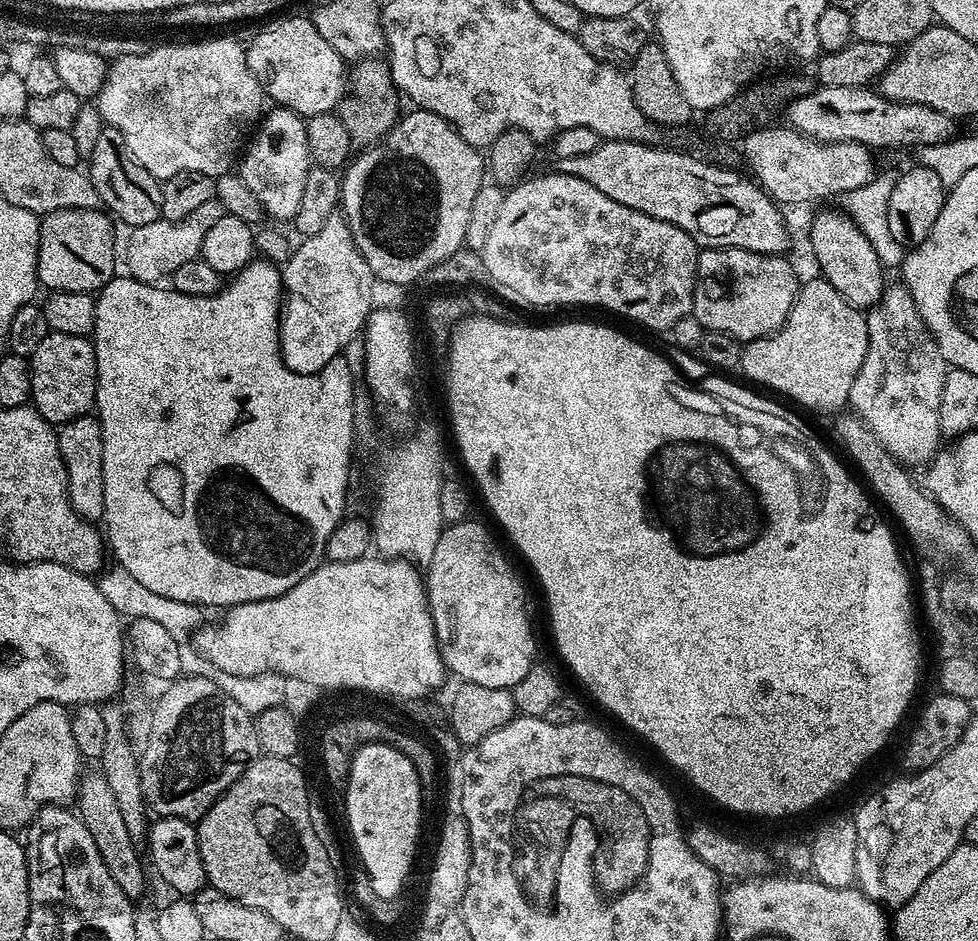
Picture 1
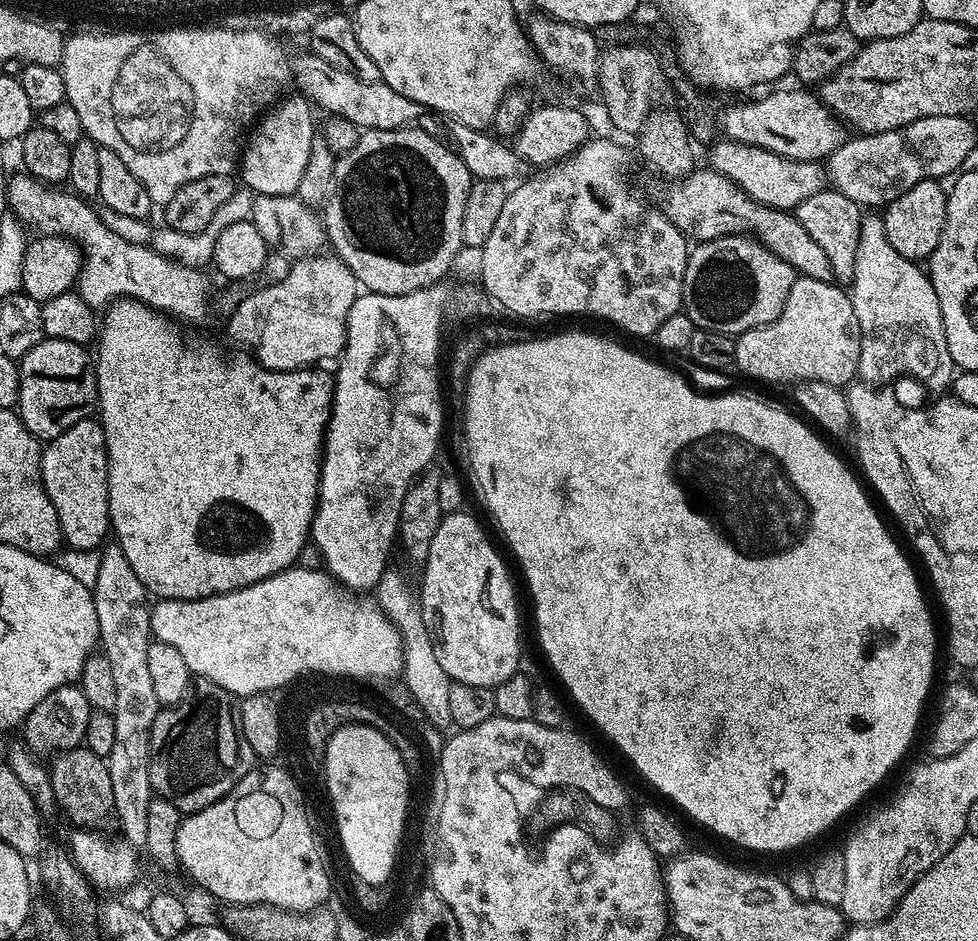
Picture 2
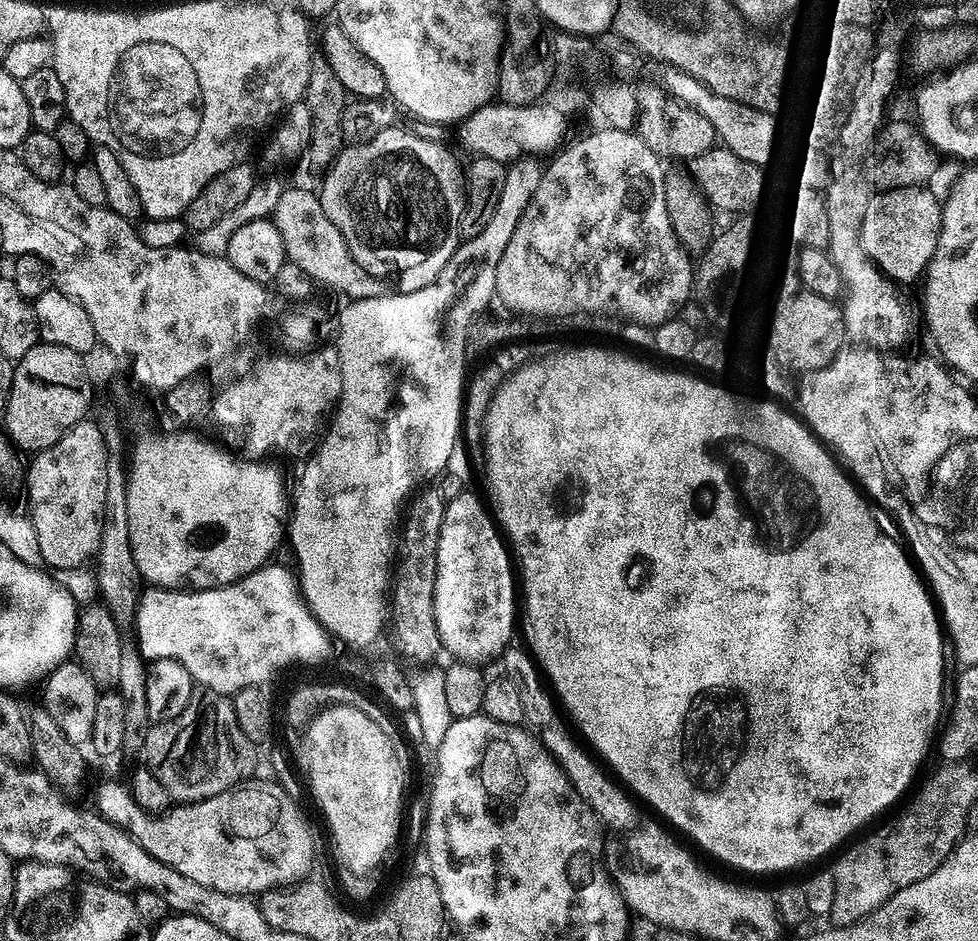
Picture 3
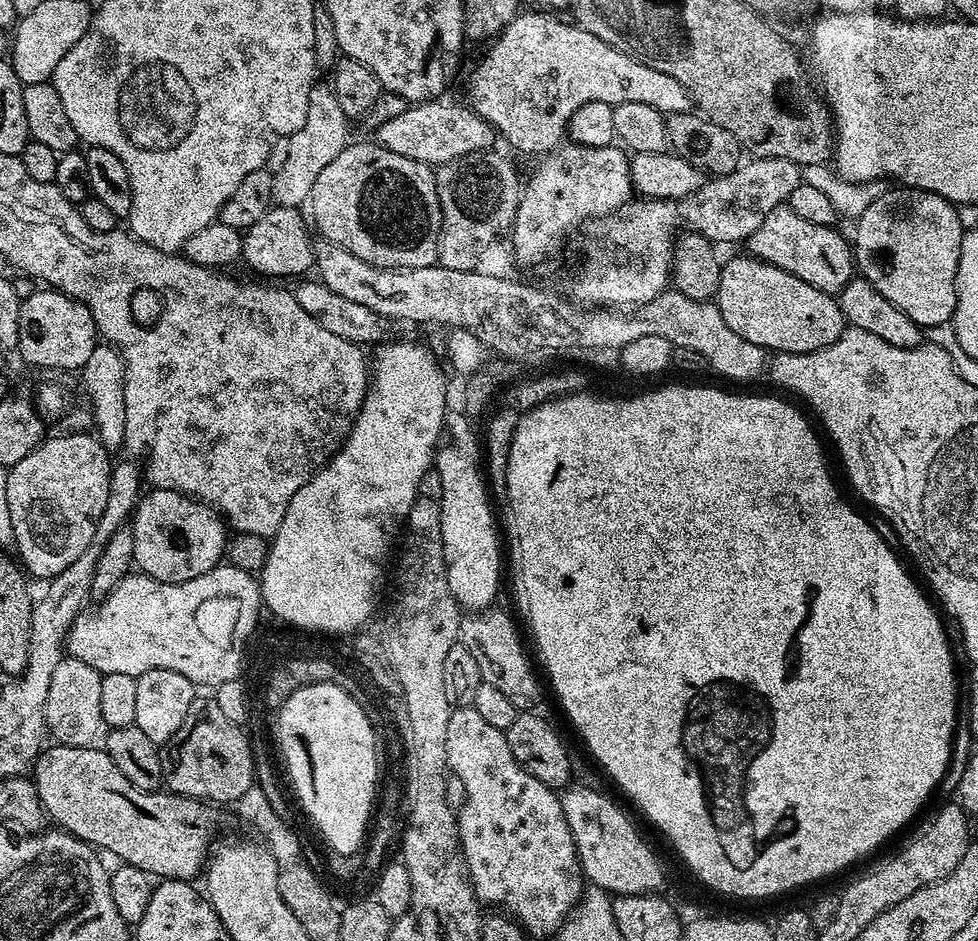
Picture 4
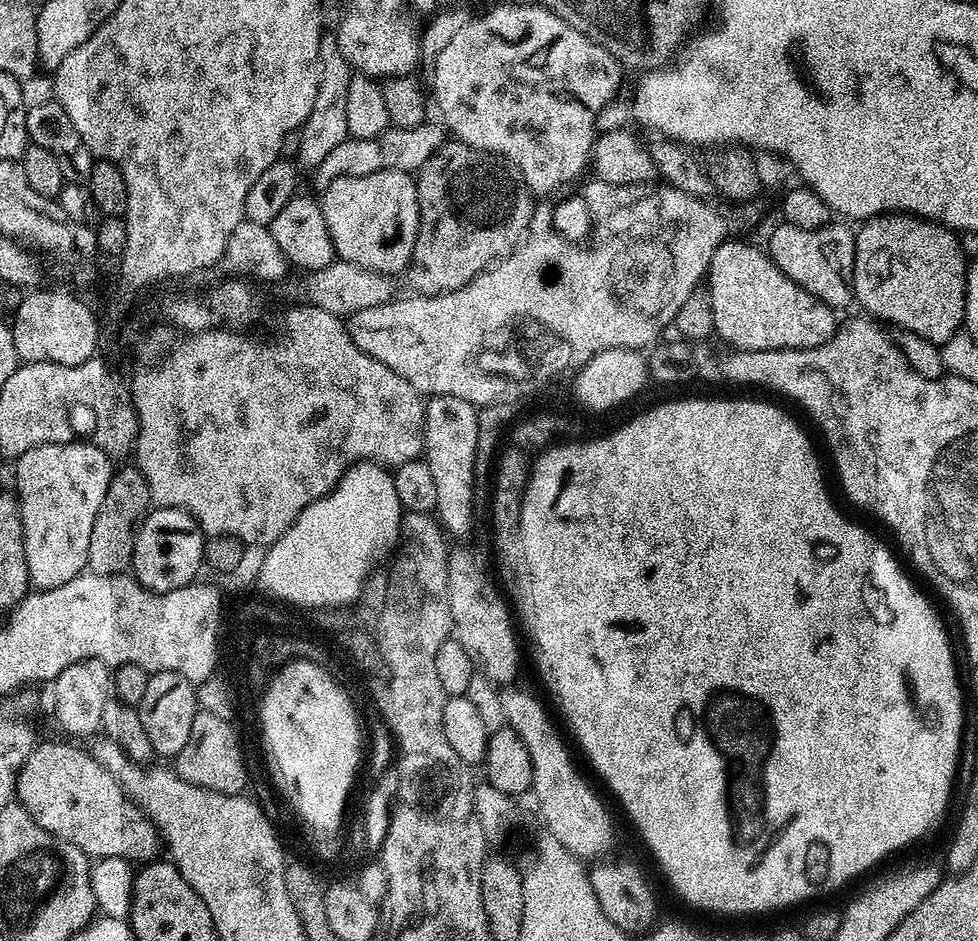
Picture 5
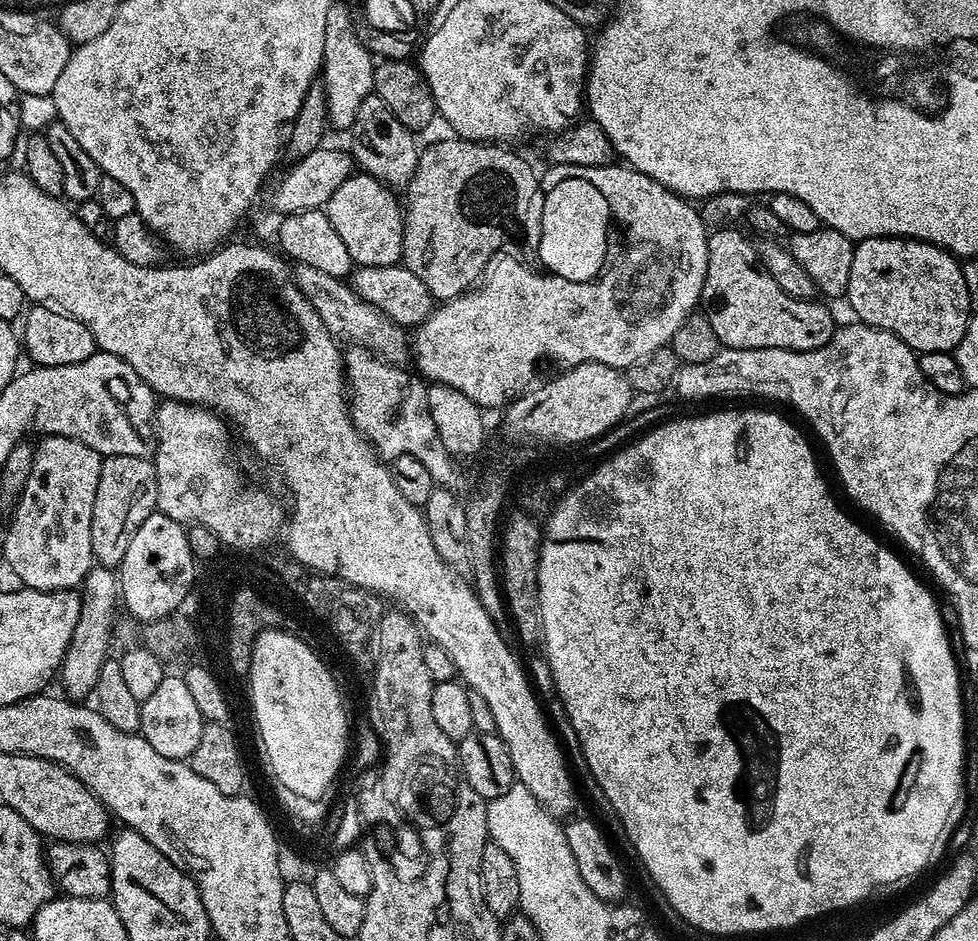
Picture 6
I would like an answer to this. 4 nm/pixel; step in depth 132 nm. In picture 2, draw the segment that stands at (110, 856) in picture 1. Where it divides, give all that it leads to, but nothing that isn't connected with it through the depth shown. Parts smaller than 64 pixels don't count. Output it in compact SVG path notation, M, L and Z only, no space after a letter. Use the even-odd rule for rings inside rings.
M86 746L57 753L49 763L51 788L54 790L56 805L67 818L82 830L98 830L113 819L114 790L111 788L107 761L90 751Z

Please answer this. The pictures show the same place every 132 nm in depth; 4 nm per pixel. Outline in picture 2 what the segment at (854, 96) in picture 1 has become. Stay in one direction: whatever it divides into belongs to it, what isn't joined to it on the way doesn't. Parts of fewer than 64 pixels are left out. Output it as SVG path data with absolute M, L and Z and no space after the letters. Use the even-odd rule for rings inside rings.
M802 90L806 92L772 92L769 96L764 96L761 100L748 100L745 104L736 104L733 108L728 108L725 110L724 114L722 112L722 132L725 137L729 140L737 140L743 144L749 144L750 146L762 146L766 150L770 150L774 154L782 154L786 158L791 160L814 160L817 162L823 161L827 156L830 155L834 150L838 150L838 146L842 146L846 139L846 128L838 117L833 114L830 109L824 103L821 102L819 95L810 93L811 91Z

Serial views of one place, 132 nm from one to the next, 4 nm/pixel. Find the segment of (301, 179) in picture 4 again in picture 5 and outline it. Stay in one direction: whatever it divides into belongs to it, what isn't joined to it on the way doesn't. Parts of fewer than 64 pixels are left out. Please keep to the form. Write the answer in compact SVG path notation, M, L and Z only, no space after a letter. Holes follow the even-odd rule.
M321 35L320 62L320 81L318 94L314 98L314 110L310 110L310 118L306 118L303 128L298 132L298 137L300 136L298 164L301 169L316 169L322 158L326 158L326 154L330 154L330 150L338 146L338 142L349 139L346 130L346 90L350 86L354 70L348 65L346 58L342 58L335 35Z

